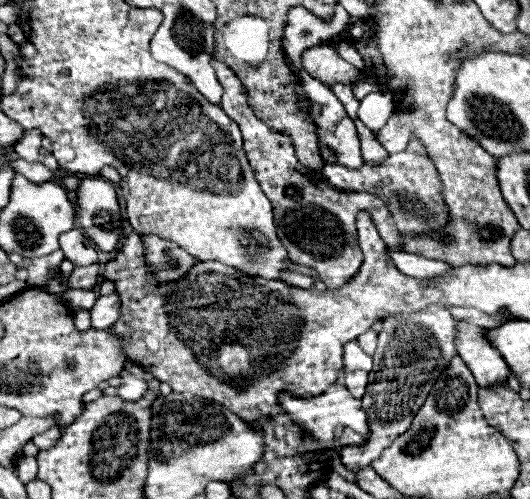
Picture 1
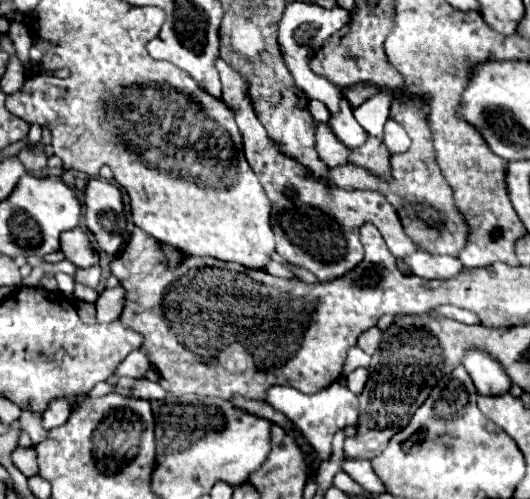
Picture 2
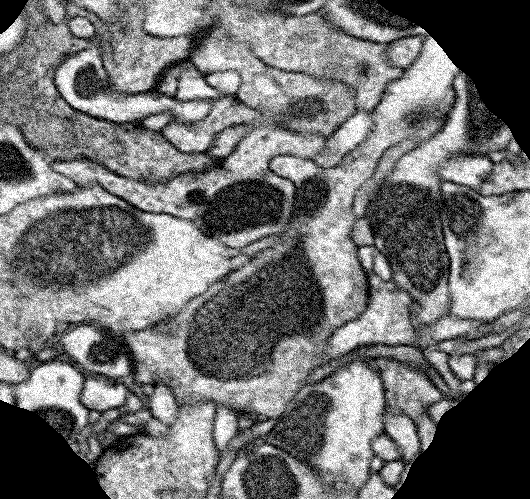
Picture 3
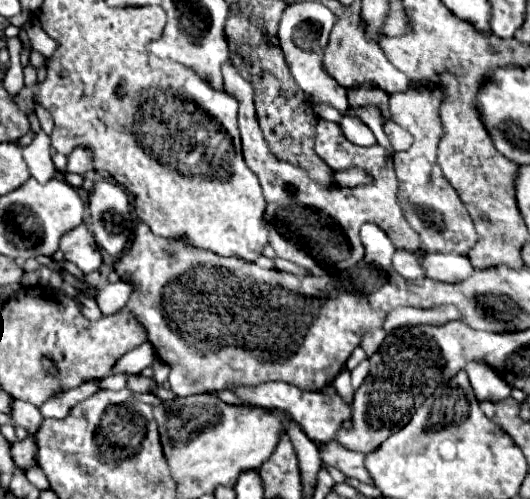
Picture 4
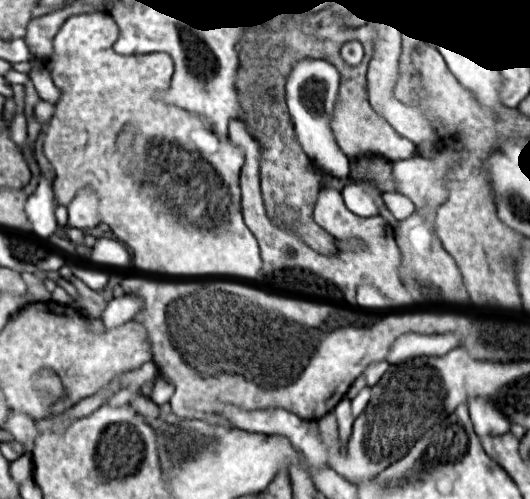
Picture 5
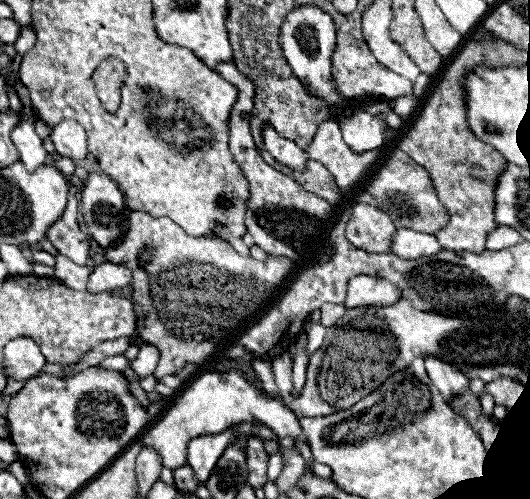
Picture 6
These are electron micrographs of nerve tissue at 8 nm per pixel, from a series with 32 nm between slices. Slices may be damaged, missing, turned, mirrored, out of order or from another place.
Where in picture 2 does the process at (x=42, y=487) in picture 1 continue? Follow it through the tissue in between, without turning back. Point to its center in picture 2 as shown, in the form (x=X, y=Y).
(x=41, y=488)

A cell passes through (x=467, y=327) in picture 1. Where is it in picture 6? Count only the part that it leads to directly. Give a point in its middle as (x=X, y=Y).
(x=448, y=381)

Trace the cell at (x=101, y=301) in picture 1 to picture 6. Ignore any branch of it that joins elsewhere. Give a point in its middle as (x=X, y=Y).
(x=109, y=275)

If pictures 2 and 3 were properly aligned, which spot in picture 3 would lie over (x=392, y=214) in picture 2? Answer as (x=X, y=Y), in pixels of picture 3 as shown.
(x=280, y=135)

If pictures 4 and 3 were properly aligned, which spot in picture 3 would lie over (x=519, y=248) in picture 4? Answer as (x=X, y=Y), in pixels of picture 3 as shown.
(x=389, y=60)

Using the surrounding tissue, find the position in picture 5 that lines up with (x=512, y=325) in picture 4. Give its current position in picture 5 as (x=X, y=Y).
(x=516, y=352)

